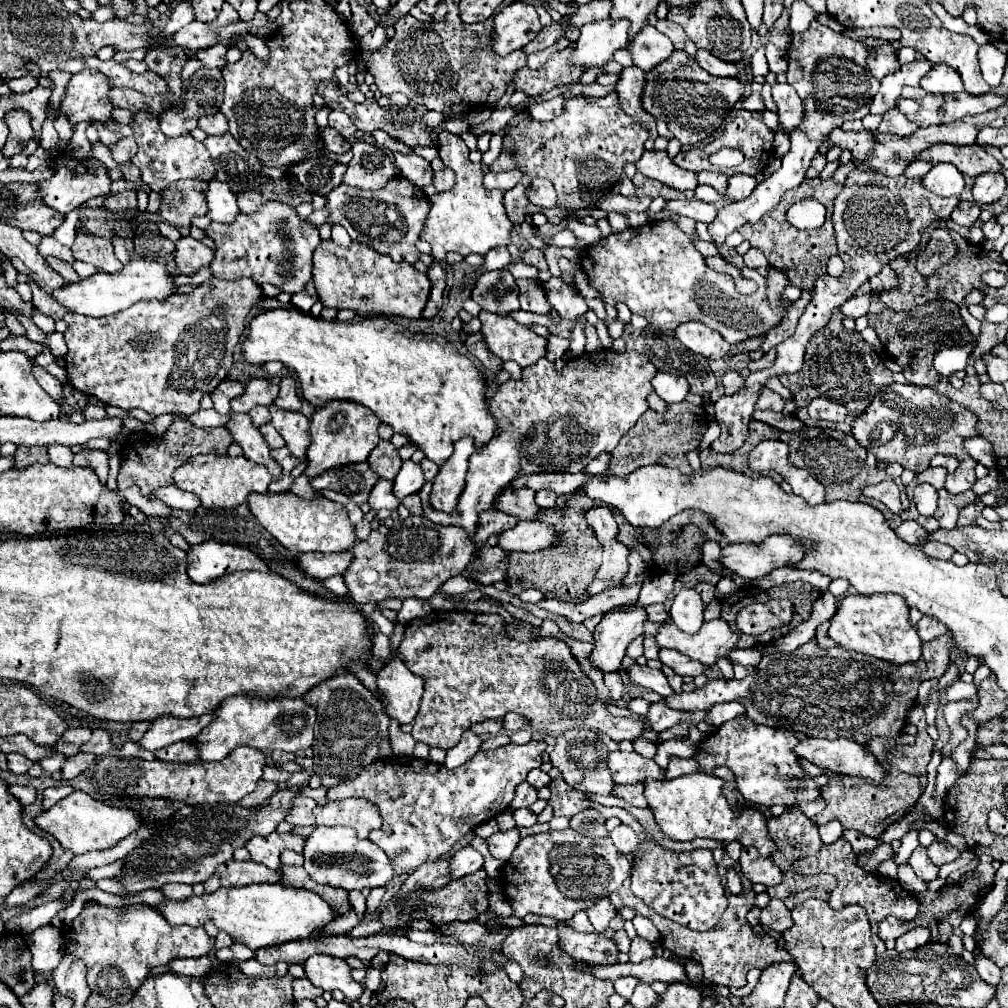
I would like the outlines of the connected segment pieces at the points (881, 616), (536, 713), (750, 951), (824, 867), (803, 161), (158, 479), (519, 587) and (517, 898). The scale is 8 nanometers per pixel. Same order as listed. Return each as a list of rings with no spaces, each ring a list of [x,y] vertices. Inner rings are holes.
[[[846,594],[830,622],[828,636],[846,650],[862,652],[892,664],[916,662],[922,656],[922,640],[918,638],[916,626],[910,624],[910,608],[898,594]]]
[[[430,612],[422,618],[414,618],[406,624],[400,652],[406,656],[406,666],[412,674],[424,680],[424,698],[420,712],[414,720],[412,736],[428,746],[440,746],[444,750],[458,744],[460,736],[476,722],[488,718],[502,718],[506,712],[516,712],[528,720],[538,732],[566,732],[570,728],[590,728],[604,732],[612,740],[636,740],[650,730],[648,718],[614,718],[604,704],[596,698],[596,688],[588,676],[580,670],[578,662],[570,654],[570,648],[554,638],[538,638],[528,644],[506,638],[504,618],[498,614],[472,614],[472,612]]]
[[[748,880],[743,881],[743,885],[748,888],[742,894],[730,896],[730,904],[726,908],[726,912],[720,918],[720,924],[714,930],[708,932],[694,932],[682,924],[674,924],[672,920],[666,920],[664,916],[658,916],[650,906],[642,904],[642,900],[638,900],[638,896],[634,896],[630,890],[626,888],[618,888],[612,896],[610,902],[614,904],[614,908],[624,908],[624,906],[632,906],[638,910],[638,914],[650,918],[654,922],[654,926],[660,930],[662,940],[666,942],[666,948],[682,958],[694,960],[704,968],[704,978],[708,982],[716,982],[722,986],[744,986],[746,984],[746,974],[750,968],[768,968],[770,964],[776,964],[780,960],[790,960],[790,954],[782,948],[778,948],[776,940],[772,936],[756,936],[752,926],[748,924],[746,919],[746,912],[754,906],[754,892],[752,892],[752,884]],[[748,900],[750,905],[748,906]],[[749,907],[749,908],[748,908]]]
[[[838,838],[834,844],[824,844],[820,848],[820,852],[814,854],[814,856],[796,860],[794,862],[794,872],[796,874],[820,874],[822,872],[832,874],[832,876],[838,878],[838,886],[832,890],[832,896],[830,896],[828,904],[836,910],[842,910],[846,904],[854,904],[854,902],[866,908],[872,932],[871,940],[876,946],[876,956],[878,958],[884,956],[886,952],[886,944],[878,936],[878,922],[884,920],[886,916],[898,916],[898,918],[904,918],[904,920],[914,920],[918,916],[918,908],[920,908],[918,898],[912,896],[910,892],[906,892],[900,886],[898,880],[892,880],[892,878],[886,878],[886,876],[876,878],[874,874],[860,868],[856,864],[856,856],[852,852],[852,846],[844,838]]]
[[[816,20],[810,24],[810,28],[804,34],[794,34],[792,48],[788,52],[788,62],[790,62],[788,82],[804,102],[804,122],[800,128],[794,128],[790,132],[792,148],[782,158],[782,168],[776,170],[772,176],[768,176],[764,182],[760,182],[748,198],[722,206],[714,222],[708,224],[708,234],[716,246],[724,244],[726,238],[732,232],[736,232],[740,226],[758,222],[766,212],[778,206],[778,200],[784,196],[786,190],[800,186],[810,166],[810,160],[818,152],[818,146],[834,128],[842,126],[842,122],[846,120],[864,118],[868,114],[872,98],[880,88],[880,82],[874,80],[874,76],[868,70],[858,70],[858,68],[862,68],[860,64],[866,64],[870,54],[872,54],[872,48],[864,46],[862,42],[850,40],[840,32],[830,30],[828,26],[818,24]]]
[[[176,420],[164,434],[162,442],[134,442],[134,444],[126,444],[124,446],[124,462],[118,474],[118,490],[126,490],[128,486],[136,484],[140,488],[140,492],[148,498],[156,488],[160,486],[168,486],[174,484],[172,480],[172,472],[182,466],[184,462],[188,462],[190,458],[198,456],[198,454],[216,454],[216,456],[224,456],[228,446],[232,444],[230,440],[230,432],[222,426],[222,428],[194,428],[188,420]]]
[[[574,492],[566,496],[558,496],[556,506],[546,510],[540,520],[556,526],[560,532],[560,544],[558,548],[548,548],[544,552],[510,552],[510,572],[506,576],[508,592],[520,594],[526,588],[538,588],[544,592],[546,598],[558,598],[562,602],[584,602],[588,598],[588,584],[594,580],[598,568],[600,568],[600,556],[602,556],[602,544],[596,540],[592,528],[586,524],[586,510],[596,506],[600,502],[584,496],[584,492]]]
[[[550,830],[520,840],[512,858],[502,866],[502,890],[512,906],[512,916],[550,916],[558,922],[570,920],[576,912],[588,910],[600,898],[608,898],[630,876],[628,856],[618,852],[612,840],[590,840],[574,830]]]

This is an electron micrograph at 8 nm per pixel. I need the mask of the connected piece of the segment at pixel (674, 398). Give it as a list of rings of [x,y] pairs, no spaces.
[[[658,372],[652,380],[652,386],[654,386],[654,392],[668,404],[682,402],[690,390],[684,376],[674,376],[670,372]]]

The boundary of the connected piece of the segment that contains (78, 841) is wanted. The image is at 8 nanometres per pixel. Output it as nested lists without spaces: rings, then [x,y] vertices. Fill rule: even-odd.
[[[72,792],[70,796],[56,802],[52,808],[44,810],[34,822],[40,830],[52,834],[62,844],[62,848],[72,850],[74,854],[108,850],[140,828],[138,812],[130,812],[126,810],[126,806],[108,806],[102,800],[94,800],[86,792]]]

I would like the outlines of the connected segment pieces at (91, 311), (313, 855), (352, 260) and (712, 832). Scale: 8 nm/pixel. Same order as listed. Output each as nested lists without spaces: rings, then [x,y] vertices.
[[[136,258],[130,264],[126,264],[120,272],[114,272],[114,274],[96,272],[94,276],[78,282],[78,284],[68,284],[68,286],[56,290],[54,300],[58,304],[62,304],[68,312],[84,314],[90,318],[100,318],[100,316],[108,316],[108,314],[126,310],[140,300],[166,300],[166,296],[172,296],[172,294],[176,294],[176,284],[174,284],[166,264],[156,262],[156,260]]]
[[[316,826],[314,832],[306,838],[304,868],[310,878],[318,884],[328,884],[342,890],[362,890],[386,886],[394,878],[394,868],[388,856],[368,838],[360,840],[352,828],[346,826]]]
[[[322,240],[314,252],[312,280],[326,308],[348,308],[362,316],[382,314],[418,318],[430,294],[430,280],[426,274],[420,274],[406,262],[394,262],[390,256],[378,254],[358,242],[350,248],[342,248],[332,240]]]
[[[686,774],[686,776],[678,776],[674,780],[646,780],[646,798],[648,804],[654,812],[656,824],[660,826],[660,830],[672,838],[672,840],[694,840],[694,838],[714,838],[714,840],[722,840],[722,842],[740,842],[742,846],[754,846],[758,848],[758,852],[762,856],[770,856],[776,848],[774,842],[768,834],[768,826],[766,826],[766,816],[754,808],[744,808],[742,814],[736,814],[730,804],[726,802],[724,794],[722,794],[722,786],[724,780],[716,778],[716,776],[708,776],[708,774]]]

